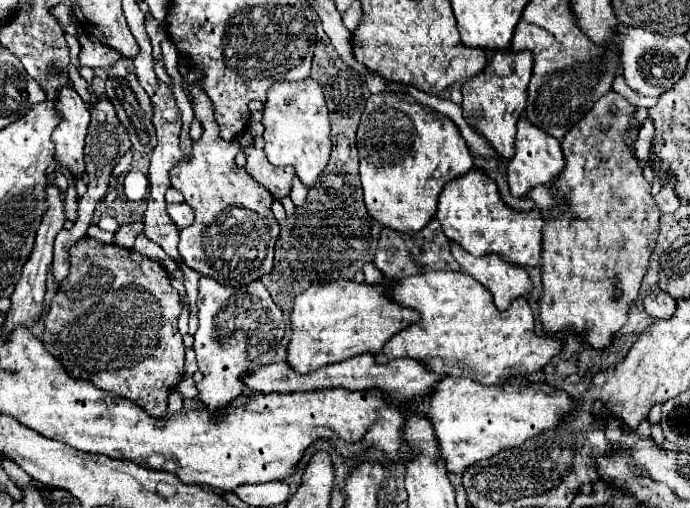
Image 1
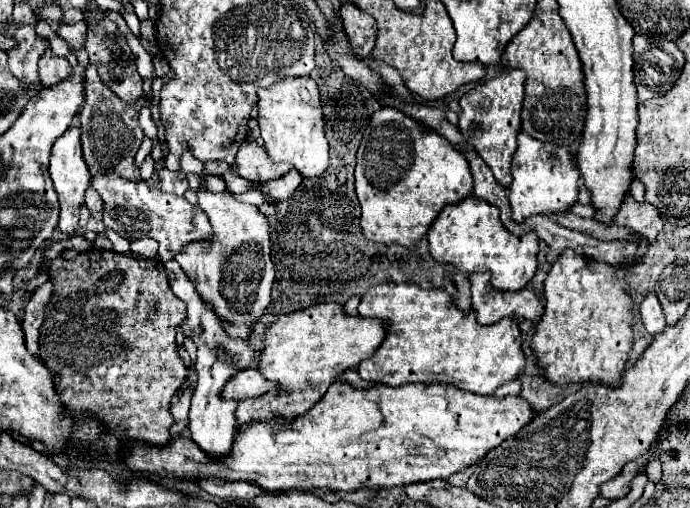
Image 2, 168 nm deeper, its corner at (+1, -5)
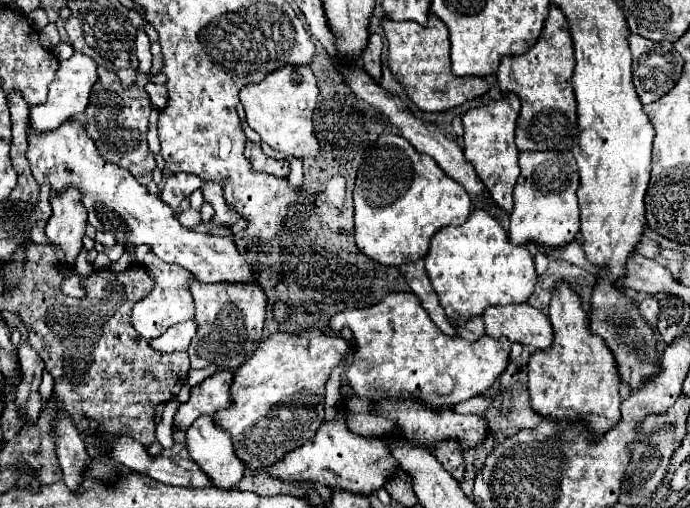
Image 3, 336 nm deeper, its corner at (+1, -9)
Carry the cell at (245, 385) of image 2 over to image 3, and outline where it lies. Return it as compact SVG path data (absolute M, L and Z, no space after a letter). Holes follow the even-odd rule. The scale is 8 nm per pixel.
M220 370L214 376L206 378L202 384L192 386L190 388L190 398L188 402L180 404L176 416L174 416L174 424L182 430L190 428L190 424L204 416L204 414L216 414L222 408L228 408L232 402L230 396L230 384L234 380L232 372Z

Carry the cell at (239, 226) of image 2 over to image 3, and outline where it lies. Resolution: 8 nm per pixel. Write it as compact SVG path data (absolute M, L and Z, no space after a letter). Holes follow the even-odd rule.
M252 264L252 272L254 278L248 282L204 284L198 278L190 280L190 292L196 302L194 320L198 322L198 334L188 348L190 368L216 364L220 370L236 370L258 348L258 342L262 342L268 296L260 284L260 266Z

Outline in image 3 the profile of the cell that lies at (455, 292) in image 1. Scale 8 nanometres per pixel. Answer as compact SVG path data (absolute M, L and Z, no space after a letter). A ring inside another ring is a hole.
M392 292L374 306L344 310L330 320L330 326L334 330L350 326L356 342L356 356L348 368L346 378L358 396L372 400L380 400L390 392L400 392L402 398L418 398L430 408L450 408L462 400L484 394L496 382L496 378L504 374L510 362L510 340L504 336L500 340L482 336L470 342L458 336L448 336L432 322L428 312L422 308L420 298L412 292Z

